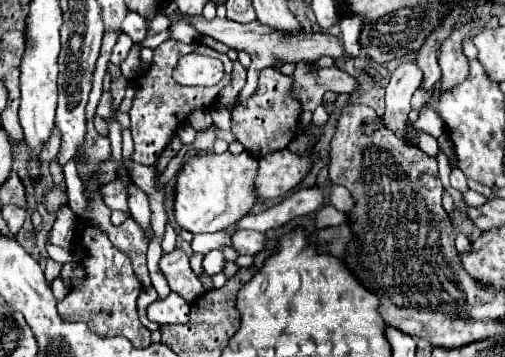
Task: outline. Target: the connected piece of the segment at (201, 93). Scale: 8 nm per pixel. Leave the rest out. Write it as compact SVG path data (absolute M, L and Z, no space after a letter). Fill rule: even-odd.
M169 39L169 41L161 43L155 49L155 57L153 57L151 69L147 71L147 75L143 79L139 79L137 93L135 93L135 99L133 99L133 107L129 111L129 115L131 115L131 135L133 135L133 143L135 143L135 151L133 151L131 159L135 163L141 163L141 165L155 165L155 161L165 151L165 147L169 145L169 141L177 133L179 125L185 123L189 113L193 113L195 109L209 109L215 103L217 93L221 91L222 83L225 86L231 82L230 73L232 72L232 67L233 63L227 54L213 51L211 47L207 47L207 45L199 43L199 41L187 45L187 43ZM187 53L213 55L213 57L220 59L225 67L223 80L215 87L211 87L211 89L205 89L205 87L183 87L183 85L175 83L173 77L171 77L171 71L177 65L179 57L187 55Z

